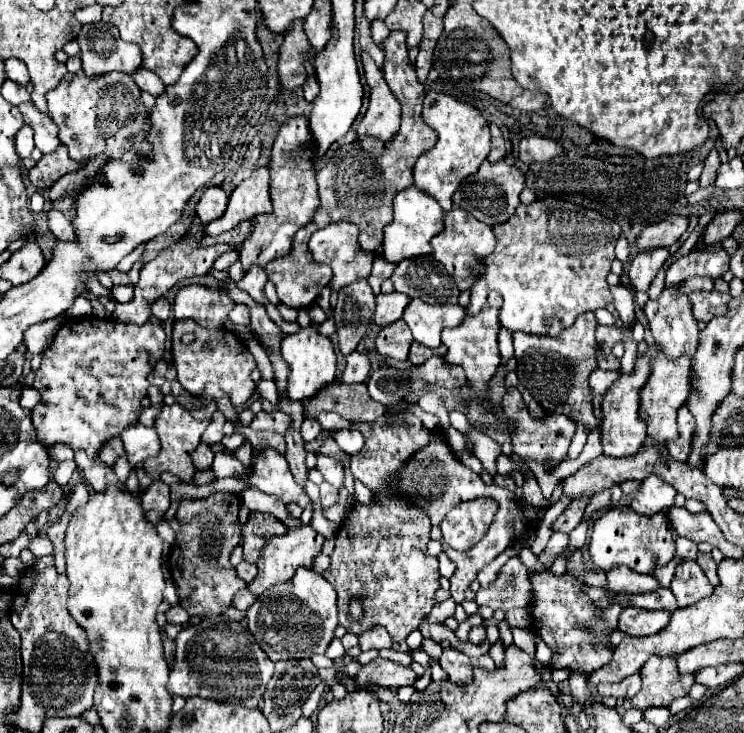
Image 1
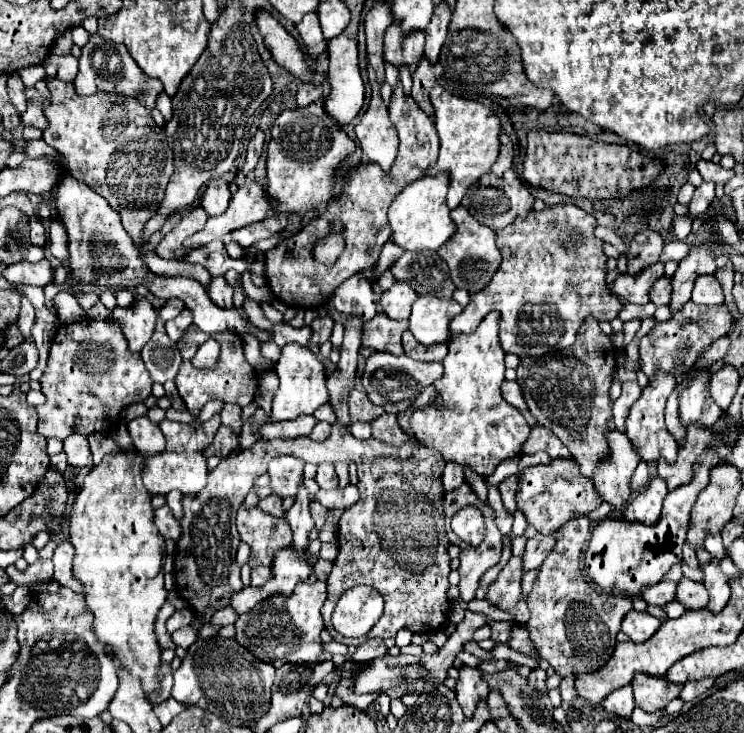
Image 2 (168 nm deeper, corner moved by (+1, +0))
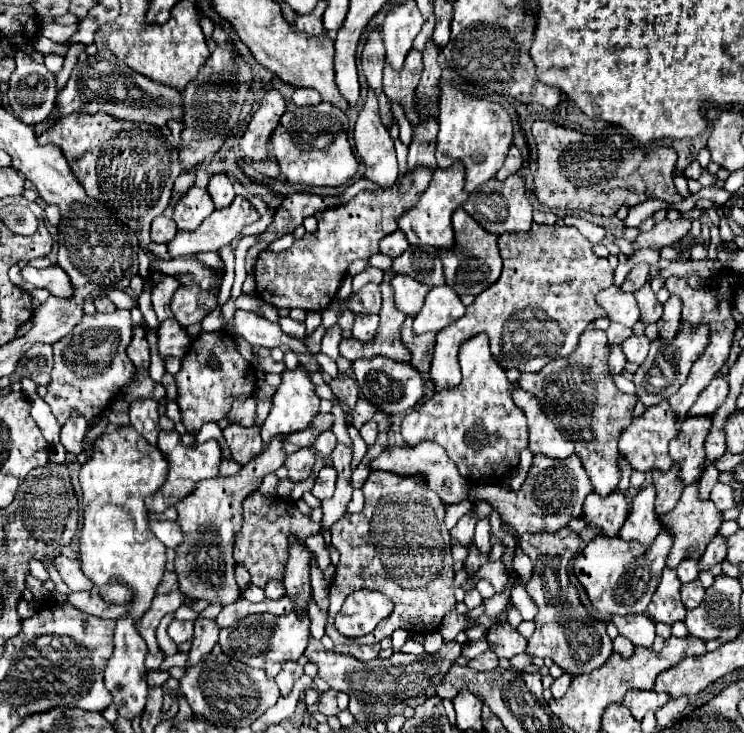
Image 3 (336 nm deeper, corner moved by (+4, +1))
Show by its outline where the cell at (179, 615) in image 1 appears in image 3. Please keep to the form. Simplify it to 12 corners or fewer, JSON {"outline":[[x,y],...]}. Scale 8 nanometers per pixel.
{"outline":[[172,620],[168,634],[176,644],[194,638],[194,622]]}

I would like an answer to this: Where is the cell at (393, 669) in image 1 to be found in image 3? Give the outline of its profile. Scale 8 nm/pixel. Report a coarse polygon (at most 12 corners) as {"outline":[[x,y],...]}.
{"outline":[[344,692],[320,694],[318,712],[338,716],[348,708]]}

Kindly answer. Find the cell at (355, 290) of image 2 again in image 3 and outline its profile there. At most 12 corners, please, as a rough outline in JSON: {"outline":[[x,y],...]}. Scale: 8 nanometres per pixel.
{"outline":[[376,314],[356,316],[354,338],[372,342],[376,338]]}

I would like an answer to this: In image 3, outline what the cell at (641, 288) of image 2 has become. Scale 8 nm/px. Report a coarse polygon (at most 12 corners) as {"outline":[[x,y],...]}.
{"outline":[[610,286],[596,296],[610,322],[632,328],[640,318],[634,294]]}

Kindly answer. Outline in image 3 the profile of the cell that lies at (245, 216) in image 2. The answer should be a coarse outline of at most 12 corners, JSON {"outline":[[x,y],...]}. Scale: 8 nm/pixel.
{"outline":[[244,198],[214,210],[196,230],[176,232],[172,258],[218,252],[260,218]]}

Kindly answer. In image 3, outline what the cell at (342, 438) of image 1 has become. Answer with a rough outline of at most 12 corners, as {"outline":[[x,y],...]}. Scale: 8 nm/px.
{"outline":[[374,420],[360,428],[360,436],[368,446],[376,442],[378,426]]}

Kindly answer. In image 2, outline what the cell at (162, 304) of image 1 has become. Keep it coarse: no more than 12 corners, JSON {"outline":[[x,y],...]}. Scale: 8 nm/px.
{"outline":[[169,299],[159,309],[163,321],[175,319],[183,311],[183,301]]}

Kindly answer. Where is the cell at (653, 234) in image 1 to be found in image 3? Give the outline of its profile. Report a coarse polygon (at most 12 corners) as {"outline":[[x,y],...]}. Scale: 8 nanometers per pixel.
{"outline":[[638,264],[620,286],[624,292],[636,292],[644,286],[648,264]]}

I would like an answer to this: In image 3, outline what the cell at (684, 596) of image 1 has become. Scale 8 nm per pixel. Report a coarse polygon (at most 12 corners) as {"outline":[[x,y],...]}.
{"outline":[[700,580],[682,584],[682,602],[688,610],[700,606]]}

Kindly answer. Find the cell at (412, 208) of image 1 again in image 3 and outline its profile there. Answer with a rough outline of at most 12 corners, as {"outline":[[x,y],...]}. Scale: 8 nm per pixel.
{"outline":[[464,164],[438,168],[398,220],[412,246],[452,248]]}

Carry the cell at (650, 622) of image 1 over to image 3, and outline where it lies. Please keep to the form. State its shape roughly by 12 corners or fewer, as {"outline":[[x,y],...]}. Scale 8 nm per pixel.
{"outline":[[646,614],[614,616],[614,626],[634,646],[650,648],[656,638]]}

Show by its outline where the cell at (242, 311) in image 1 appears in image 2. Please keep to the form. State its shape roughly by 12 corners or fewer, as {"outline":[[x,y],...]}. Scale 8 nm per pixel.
{"outline":[[223,275],[213,277],[207,295],[221,309],[231,309],[233,289]]}

